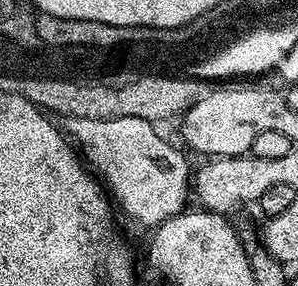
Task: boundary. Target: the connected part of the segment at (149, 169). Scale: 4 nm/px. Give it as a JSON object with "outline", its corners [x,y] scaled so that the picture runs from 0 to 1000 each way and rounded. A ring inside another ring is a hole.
{"outline":[[[456,406],[349,420],[235,409],[215,430],[218,469],[255,503],[299,594],[349,643],[393,734],[409,734],[443,790],[493,801],[534,794],[564,759],[628,734],[624,692],[644,682],[644,580],[624,559],[628,531],[594,528],[567,483],[523,465],[517,441]]]}

